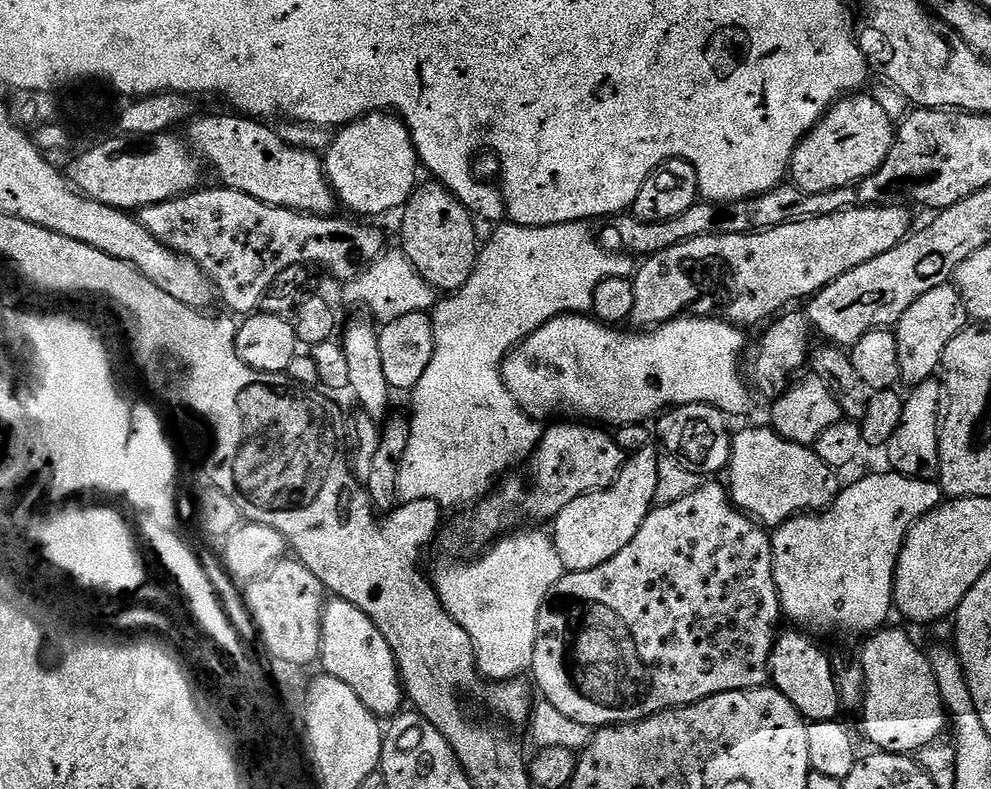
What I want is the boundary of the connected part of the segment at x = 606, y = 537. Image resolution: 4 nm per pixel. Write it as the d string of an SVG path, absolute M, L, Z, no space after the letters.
M652 446L631 453L610 487L574 498L570 506L556 515L554 543L568 572L594 570L594 566L610 562L610 558L614 558L614 554L618 554L618 550L622 550L622 546L627 546L630 538L638 534L642 522L646 522L656 504L660 458L661 453Z

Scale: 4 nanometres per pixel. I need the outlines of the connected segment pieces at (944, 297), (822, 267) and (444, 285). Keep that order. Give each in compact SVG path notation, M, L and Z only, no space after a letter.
M949 282L934 290L926 290L906 314L895 324L896 341L898 342L898 370L901 385L915 386L933 379L940 372L940 363L950 338L954 338L962 329L969 327L970 317L962 302L955 283Z
M907 207L847 208L838 214L819 216L813 220L796 220L793 224L757 230L743 236L725 232L670 246L670 250L662 250L647 257L637 267L634 273L631 323L636 323L633 324L636 326L659 326L685 314L719 318L737 326L749 326L764 319L767 321L783 313L791 300L811 298L842 274L862 266L862 262L870 262L870 258L886 254L886 250L894 250L894 246L901 244L910 235L908 212L904 208Z
M439 182L431 183L421 183L404 205L399 247L431 288L435 288L440 294L451 294L468 281L476 265L477 221L450 189Z

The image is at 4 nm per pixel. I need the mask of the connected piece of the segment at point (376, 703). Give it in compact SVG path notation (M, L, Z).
M333 599L324 606L324 643L322 664L331 675L339 676L364 700L366 707L378 718L391 718L406 704L404 686L396 668L396 655L390 650L378 626L358 606Z

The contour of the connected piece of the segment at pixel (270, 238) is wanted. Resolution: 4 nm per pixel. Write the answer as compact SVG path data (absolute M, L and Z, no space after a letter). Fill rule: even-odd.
M204 186L172 200L151 204L148 208L139 209L138 219L141 226L150 230L154 238L158 238L158 242L181 256L189 256L208 275L213 289L229 308L229 313L255 313L274 278L278 278L282 270L299 269L303 260L308 264L317 264L324 272L332 272L336 280L351 282L357 280L386 251L383 234L378 229L371 228L368 225L371 223L357 222L355 219L336 220L332 216L310 216L306 212L295 212L293 208L267 204L233 188L215 187Z

